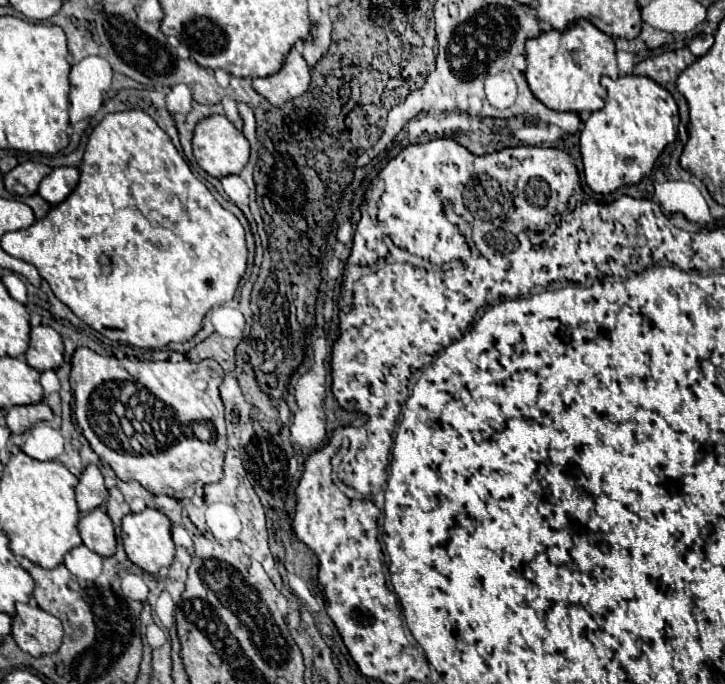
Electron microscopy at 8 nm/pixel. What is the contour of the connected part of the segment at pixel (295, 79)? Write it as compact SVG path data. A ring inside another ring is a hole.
M292 49L282 69L270 77L258 77L252 81L256 93L268 99L274 107L284 107L294 97L300 97L310 87L310 69L296 49Z

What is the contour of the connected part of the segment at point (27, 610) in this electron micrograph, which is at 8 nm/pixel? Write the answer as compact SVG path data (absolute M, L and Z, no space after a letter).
M18 603L16 605L16 615L12 617L12 637L16 639L18 647L22 651L26 651L28 655L42 657L42 655L56 653L58 647L62 645L62 635L64 635L62 623L54 615L42 611L36 605L30 605L30 603Z

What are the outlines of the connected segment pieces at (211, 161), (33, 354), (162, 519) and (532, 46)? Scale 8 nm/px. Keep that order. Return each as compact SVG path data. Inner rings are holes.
M210 115L202 123L198 123L192 145L194 145L194 157L196 157L198 165L216 179L240 173L246 167L248 157L250 157L248 139L224 115Z
M46 325L32 327L30 347L26 351L26 363L36 371L58 369L64 365L64 345L62 337Z
M144 509L142 513L128 513L122 519L122 543L128 559L146 573L158 573L162 567L170 567L176 547L172 541L172 521L158 509Z
M576 21L566 31L546 31L526 41L526 71L524 77L532 95L554 111L598 111L604 107L606 89L600 85L600 77L618 77L614 39L590 21Z

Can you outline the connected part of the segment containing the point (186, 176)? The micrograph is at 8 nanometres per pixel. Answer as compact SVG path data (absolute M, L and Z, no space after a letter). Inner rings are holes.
M120 111L120 113L110 113L106 115L92 131L86 151L84 151L84 161L80 167L80 181L78 187L72 191L72 195L62 201L60 205L54 205L48 215L36 225L20 231L6 233L2 237L2 249L18 257L30 265L34 265L40 275L48 281L50 289L54 295L72 309L76 317L80 317L86 325L102 333L110 341L126 343L126 345L136 345L140 349L160 349L166 347L168 343L186 343L190 341L200 329L202 329L202 317L218 303L226 303L234 297L240 279L246 273L246 263L248 263L248 249L244 241L244 227L232 215L226 211L210 193L210 189L194 177L190 171L188 163L182 159L182 155L176 151L172 139L158 127L158 123L144 111Z

